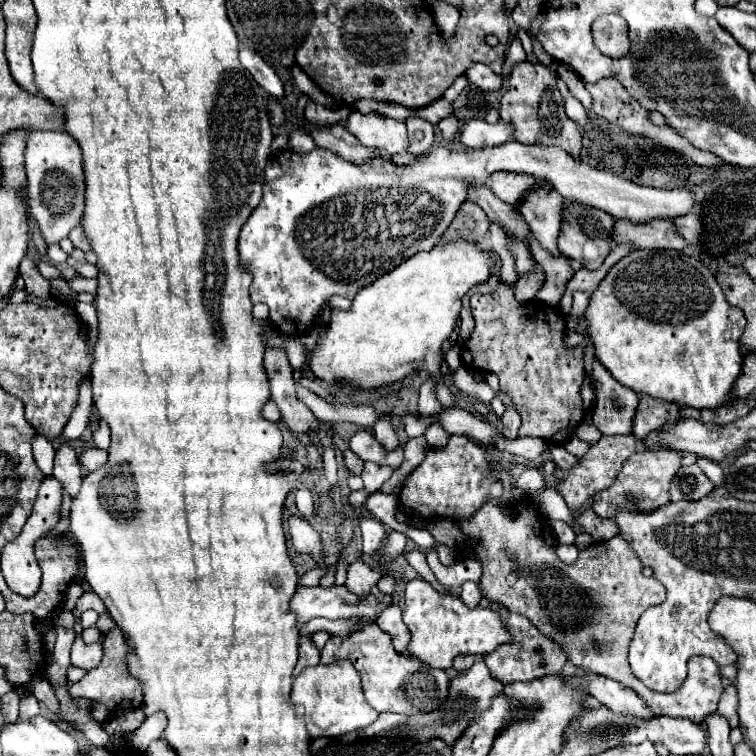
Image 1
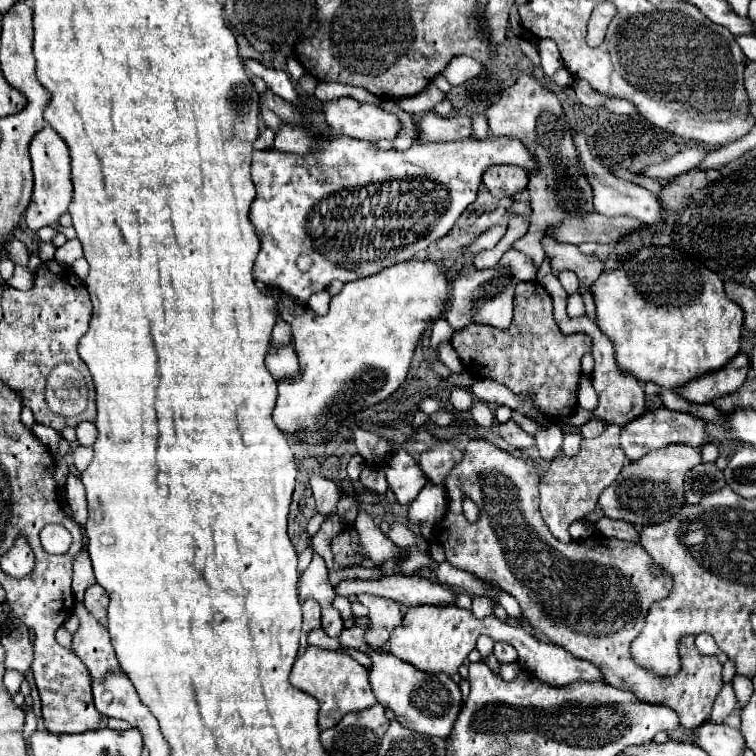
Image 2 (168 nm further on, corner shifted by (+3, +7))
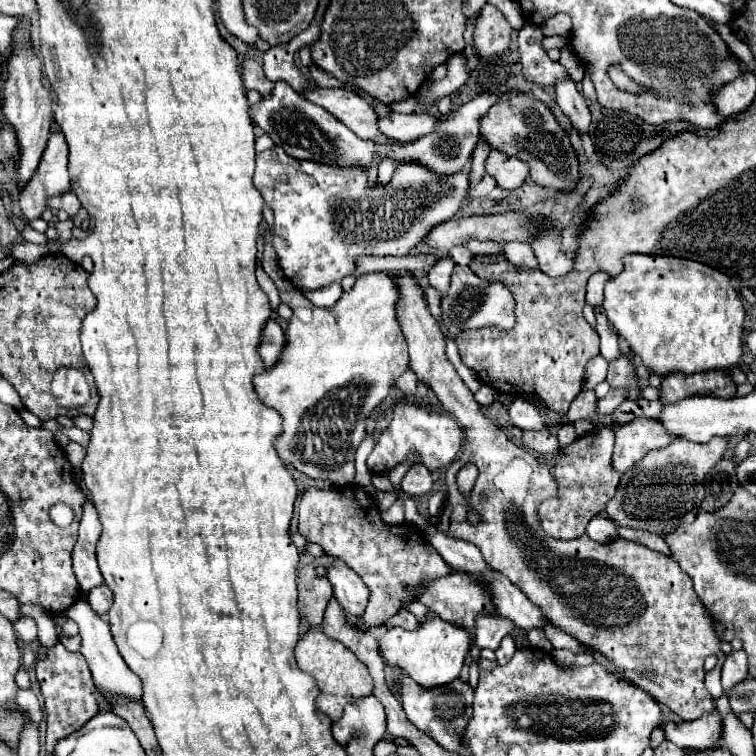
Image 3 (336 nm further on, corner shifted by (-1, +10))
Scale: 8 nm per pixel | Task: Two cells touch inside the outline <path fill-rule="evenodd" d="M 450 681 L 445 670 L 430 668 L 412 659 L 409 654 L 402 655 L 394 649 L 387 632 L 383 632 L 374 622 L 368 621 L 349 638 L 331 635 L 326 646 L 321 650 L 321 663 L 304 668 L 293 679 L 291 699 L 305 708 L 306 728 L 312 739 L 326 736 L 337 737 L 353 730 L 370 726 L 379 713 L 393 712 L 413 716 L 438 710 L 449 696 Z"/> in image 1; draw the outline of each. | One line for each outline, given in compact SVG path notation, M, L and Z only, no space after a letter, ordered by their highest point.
M368 621L349 638L331 635L321 650L321 663L332 664L337 660L349 660L356 668L362 683L364 697L378 713L393 712L413 716L438 710L449 696L450 681L445 670L430 668L402 655L394 649L387 632L383 632L374 622Z
M337 660L332 664L319 663L304 668L293 679L291 699L297 705L304 706L306 728L312 739L337 737L353 730L361 730L370 726L379 715L366 701L360 674L349 660Z

